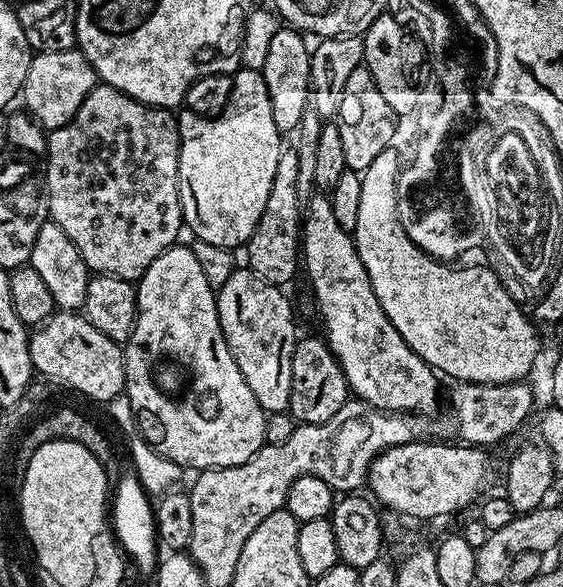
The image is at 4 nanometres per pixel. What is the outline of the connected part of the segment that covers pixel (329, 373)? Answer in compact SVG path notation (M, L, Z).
M322 336L303 337L293 347L293 364L289 374L289 403L287 409L300 425L326 423L345 407L349 400L347 380L338 359Z

